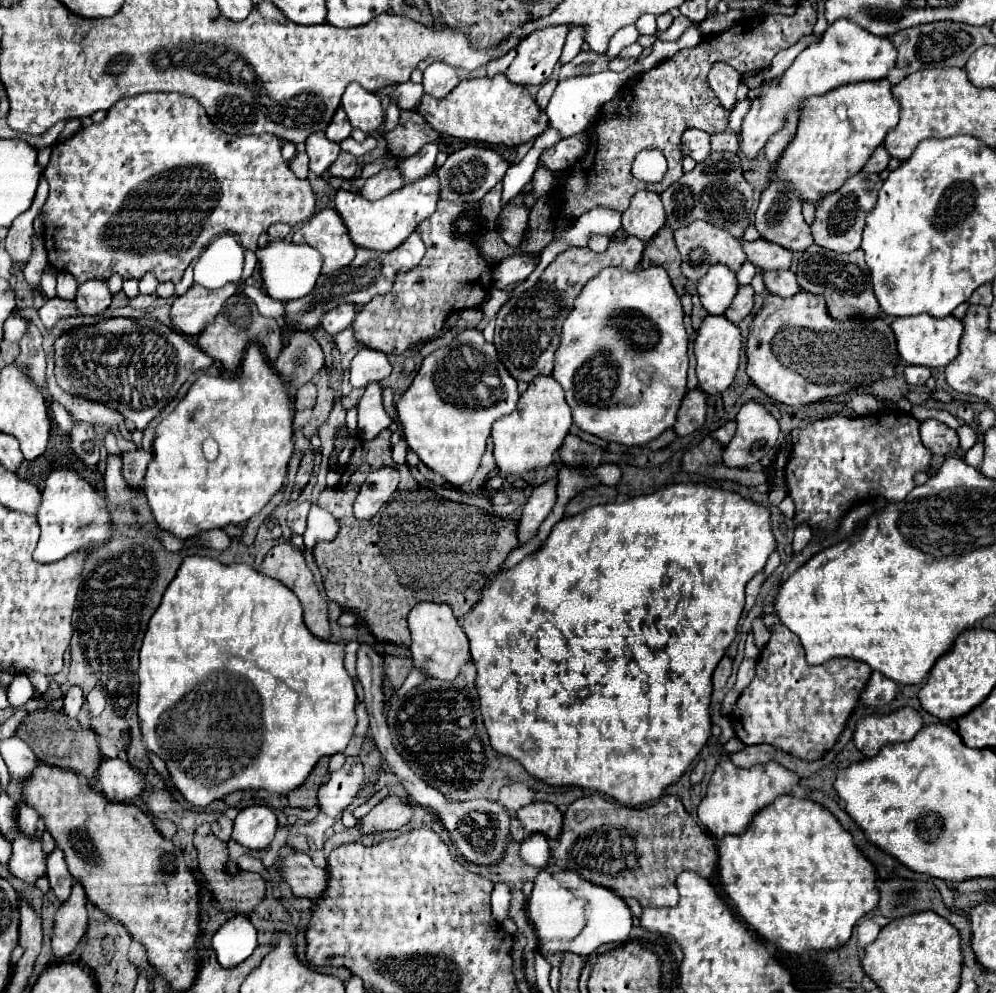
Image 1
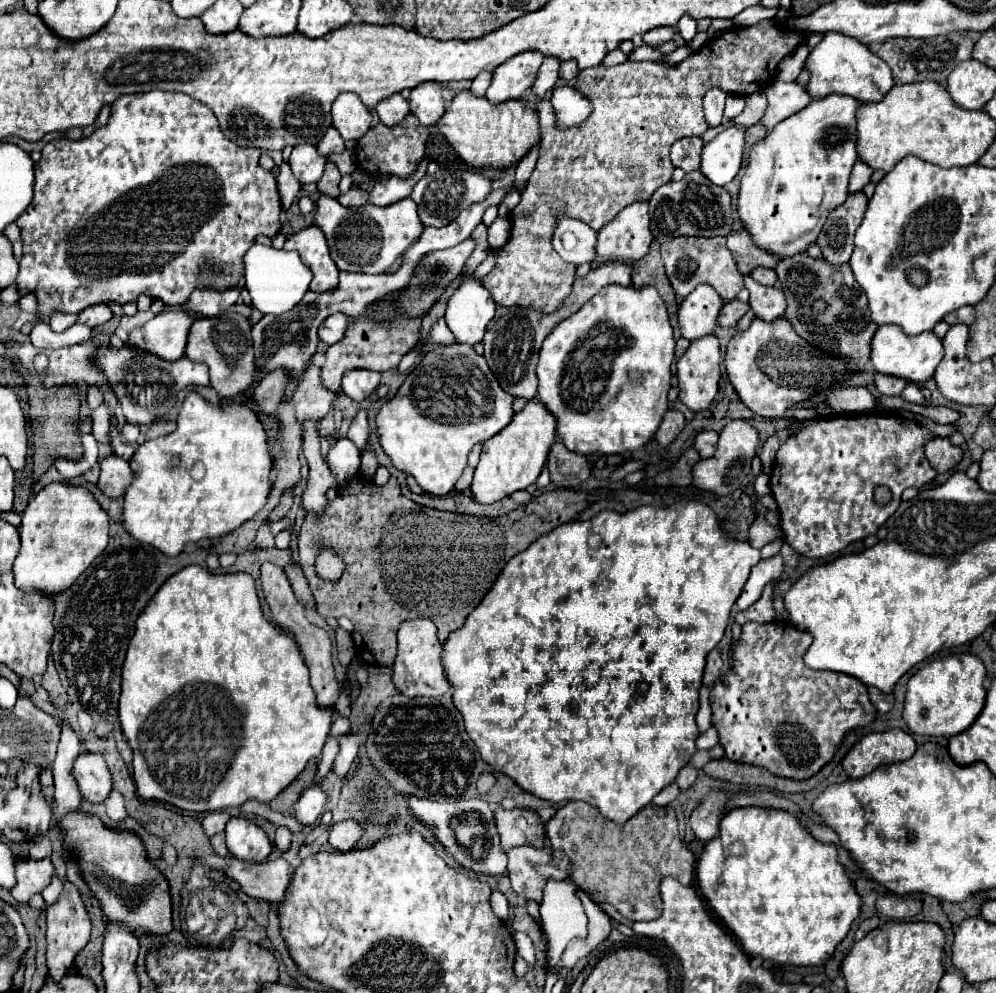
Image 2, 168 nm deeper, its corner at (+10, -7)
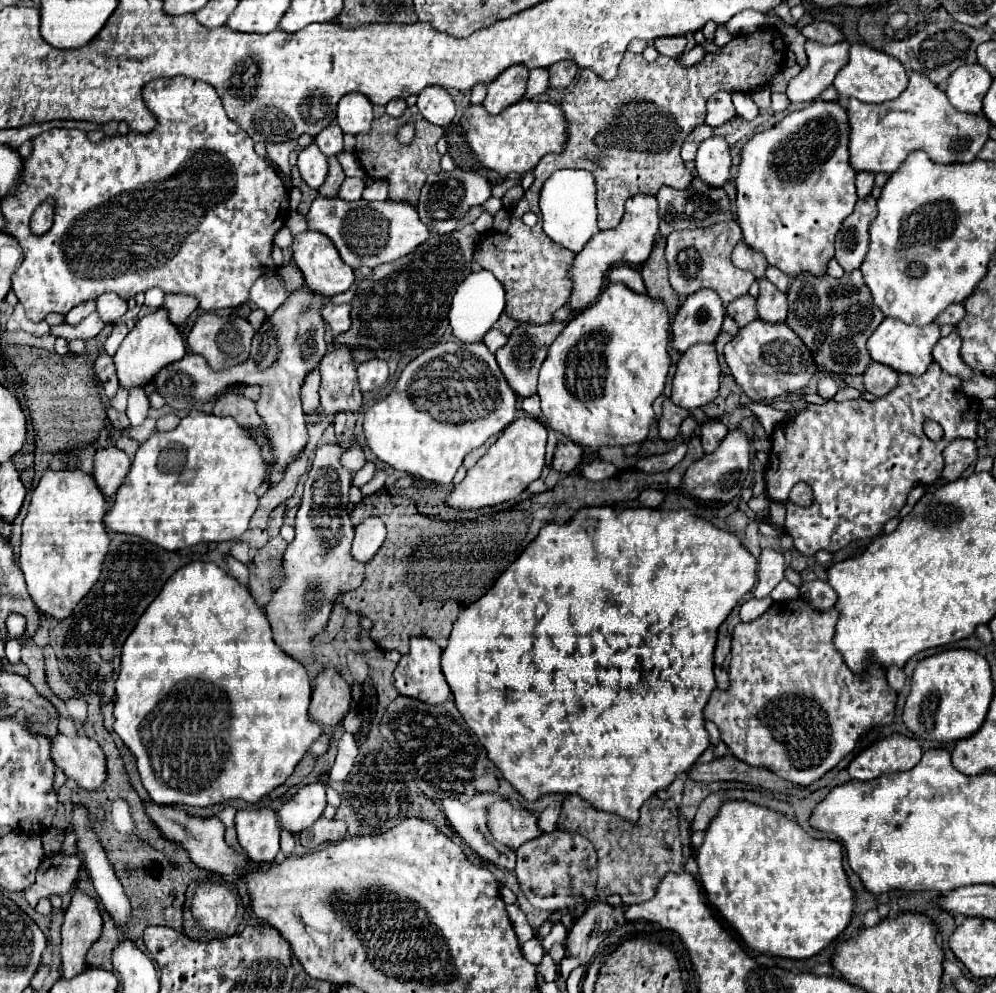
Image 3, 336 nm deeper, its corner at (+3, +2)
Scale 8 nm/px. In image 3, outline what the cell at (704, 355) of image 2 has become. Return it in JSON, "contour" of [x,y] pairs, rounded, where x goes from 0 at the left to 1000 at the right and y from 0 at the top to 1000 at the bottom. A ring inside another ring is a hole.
{"contour":[[[699,346],[679,367],[673,403],[689,413],[713,407],[721,399],[723,367],[717,346]]]}

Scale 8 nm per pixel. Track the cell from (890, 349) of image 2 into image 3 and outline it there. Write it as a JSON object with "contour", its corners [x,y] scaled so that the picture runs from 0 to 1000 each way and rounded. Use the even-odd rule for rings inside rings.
{"contour":[[[888,320],[888,324],[871,340],[871,354],[873,354],[878,365],[890,367],[892,371],[900,373],[902,377],[926,379],[936,365],[936,350],[942,342],[944,342],[944,330],[938,324],[934,328],[922,330],[922,328],[902,324],[898,320]]]}

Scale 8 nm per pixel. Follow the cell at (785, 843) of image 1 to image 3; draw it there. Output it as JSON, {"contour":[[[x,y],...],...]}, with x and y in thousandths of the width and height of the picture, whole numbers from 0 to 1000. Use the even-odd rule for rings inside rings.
{"contour":[[[731,806],[723,812],[719,824],[713,828],[713,832],[707,838],[707,848],[701,854],[699,860],[699,868],[701,868],[701,882],[705,888],[705,894],[711,902],[711,908],[725,920],[725,924],[743,941],[743,945],[747,947],[747,951],[763,961],[777,961],[777,963],[789,963],[789,965],[813,965],[817,961],[821,961],[823,957],[827,957],[833,949],[837,949],[847,935],[853,931],[855,924],[855,916],[857,916],[857,908],[855,908],[855,894],[851,892],[851,884],[849,878],[845,874],[845,852],[837,846],[819,846],[815,842],[811,842],[795,824],[789,824],[783,818],[777,818],[773,814],[765,814],[761,810],[755,808],[747,808],[747,806]]]}

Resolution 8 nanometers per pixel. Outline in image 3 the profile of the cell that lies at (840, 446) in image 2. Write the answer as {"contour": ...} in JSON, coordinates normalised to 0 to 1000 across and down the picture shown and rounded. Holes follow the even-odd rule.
{"contour":[[[936,365],[932,369],[932,373],[926,377],[926,379],[914,379],[914,377],[906,377],[904,383],[902,383],[902,389],[886,399],[886,401],[880,401],[876,405],[867,403],[867,401],[859,401],[859,403],[845,403],[845,405],[839,405],[839,403],[831,403],[827,407],[813,407],[809,413],[801,415],[795,423],[787,425],[787,427],[781,427],[775,435],[775,453],[773,453],[773,465],[769,469],[769,495],[773,499],[773,504],[779,504],[779,506],[785,506],[789,510],[789,528],[787,528],[787,536],[793,538],[797,542],[797,550],[803,558],[807,560],[817,560],[821,554],[831,554],[831,556],[841,556],[843,552],[847,552],[849,548],[853,548],[855,544],[863,544],[863,542],[876,542],[876,540],[882,540],[888,532],[888,528],[892,524],[896,524],[898,520],[904,518],[906,510],[910,508],[910,502],[914,497],[914,493],[918,489],[932,489],[932,487],[938,487],[940,481],[942,481],[948,470],[948,463],[946,455],[956,443],[960,441],[974,441],[974,443],[980,443],[982,441],[982,415],[984,415],[984,403],[976,401],[976,399],[970,399],[968,393],[966,393],[966,381],[958,381],[950,375],[946,375],[946,371],[942,369],[942,365]],[[928,423],[940,423],[942,427],[946,427],[948,431],[948,441],[944,445],[936,445],[930,441],[930,437],[926,435],[926,427]],[[801,485],[809,485],[815,495],[817,495],[817,504],[811,512],[805,512],[805,510],[799,510],[793,506],[791,497],[795,493],[797,487]]]}

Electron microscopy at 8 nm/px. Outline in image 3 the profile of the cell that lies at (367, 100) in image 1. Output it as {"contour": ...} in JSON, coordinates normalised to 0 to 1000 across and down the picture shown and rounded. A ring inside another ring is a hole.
{"contour":[[[347,95],[339,103],[337,125],[345,135],[361,135],[371,131],[373,125],[373,103],[365,95]]]}

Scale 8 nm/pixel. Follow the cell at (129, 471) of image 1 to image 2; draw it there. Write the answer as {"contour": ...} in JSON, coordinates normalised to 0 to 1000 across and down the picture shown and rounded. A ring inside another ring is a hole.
{"contour":[[[109,458],[101,464],[101,480],[99,480],[99,492],[107,501],[123,501],[126,492],[134,484],[134,474],[128,462]]]}

